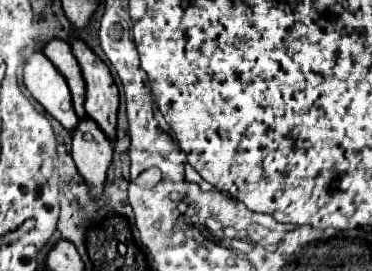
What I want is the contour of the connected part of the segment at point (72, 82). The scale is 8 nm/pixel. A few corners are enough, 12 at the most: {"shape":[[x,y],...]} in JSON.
{"shape":[[51,39],[45,57],[61,71],[77,117],[85,117],[85,81],[71,45]]}

